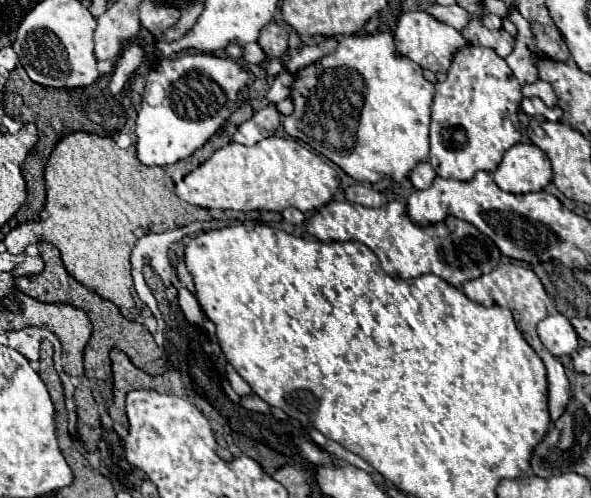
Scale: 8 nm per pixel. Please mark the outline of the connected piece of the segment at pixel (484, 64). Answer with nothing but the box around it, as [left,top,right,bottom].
[429,45,523,181]

